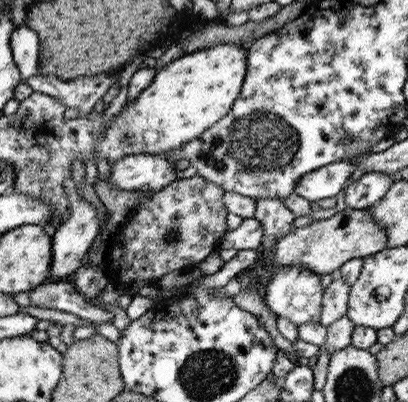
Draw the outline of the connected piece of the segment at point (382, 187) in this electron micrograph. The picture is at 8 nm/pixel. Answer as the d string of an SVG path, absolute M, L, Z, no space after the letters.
M370 172L351 184L348 184L345 194L346 208L368 209L381 200L392 186L391 175L380 172Z

